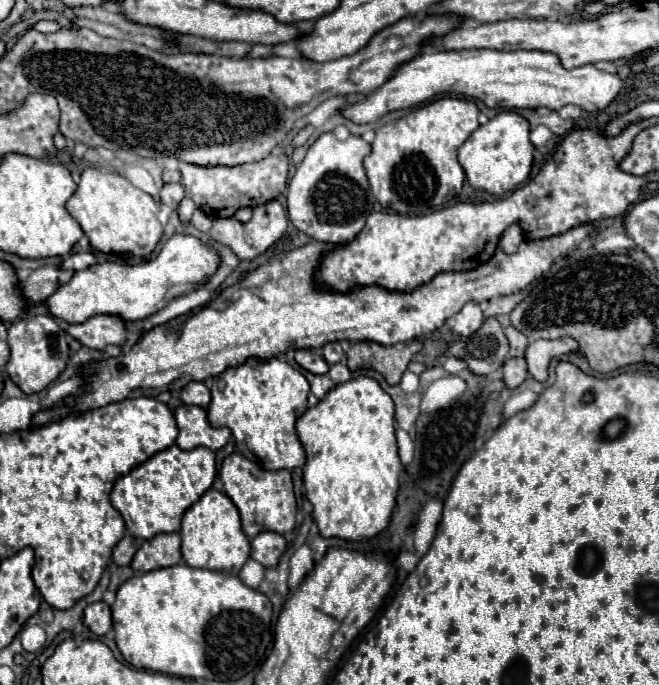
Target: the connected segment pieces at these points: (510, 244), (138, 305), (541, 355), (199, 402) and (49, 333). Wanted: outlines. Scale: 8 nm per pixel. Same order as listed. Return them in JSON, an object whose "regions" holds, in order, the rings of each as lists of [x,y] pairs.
{"regions":[[[[514,222],[510,228],[504,230],[504,234],[500,238],[500,248],[504,248],[504,252],[512,254],[512,252],[516,252],[516,248],[520,246],[522,240],[524,240],[524,232],[522,232],[520,224]]],[[[174,234],[162,246],[158,256],[146,262],[134,266],[104,262],[76,272],[68,284],[60,286],[46,300],[46,306],[56,318],[66,320],[68,324],[80,324],[98,314],[110,314],[122,320],[142,320],[160,312],[168,304],[166,292],[172,286],[178,284],[200,286],[218,270],[220,262],[222,256],[200,238],[190,234]]],[[[558,338],[558,340],[536,340],[530,342],[526,348],[526,364],[528,364],[528,372],[538,380],[544,382],[548,378],[548,366],[550,360],[562,354],[580,354],[578,342],[572,338]]],[[[188,382],[182,392],[180,392],[180,398],[184,404],[194,404],[194,406],[202,406],[206,408],[210,404],[210,390],[206,388],[204,382]]],[[[26,316],[26,318],[14,320],[8,326],[8,346],[10,346],[10,352],[12,352],[10,360],[6,364],[8,376],[26,394],[40,392],[54,378],[58,378],[58,374],[66,368],[68,354],[70,354],[64,330],[50,316]]]]}

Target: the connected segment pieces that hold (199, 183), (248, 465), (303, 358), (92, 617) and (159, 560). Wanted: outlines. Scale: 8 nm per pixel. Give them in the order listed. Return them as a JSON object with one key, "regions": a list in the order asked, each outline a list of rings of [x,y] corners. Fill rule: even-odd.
{"regions":[[[[282,152],[278,156],[270,154],[256,164],[240,166],[198,166],[198,164],[180,164],[182,186],[188,198],[210,218],[230,218],[242,206],[260,206],[270,200],[276,200],[288,182],[288,156]]],[[[230,454],[222,462],[220,480],[224,484],[224,494],[232,498],[242,516],[242,528],[248,536],[256,536],[258,532],[270,530],[278,534],[286,534],[296,526],[296,496],[290,470],[268,472],[258,462],[244,458],[242,454]]],[[[296,350],[296,362],[312,374],[326,374],[328,368],[330,368],[324,358],[312,354],[310,350]]],[[[94,602],[88,604],[84,610],[84,624],[94,632],[96,636],[104,636],[112,628],[112,616],[110,606],[106,602]]],[[[158,534],[146,540],[132,560],[132,570],[136,574],[146,574],[156,568],[176,566],[182,560],[180,536],[178,534]]]]}

